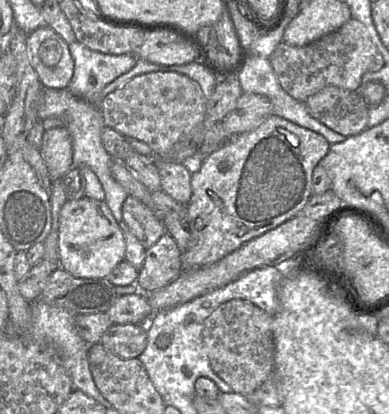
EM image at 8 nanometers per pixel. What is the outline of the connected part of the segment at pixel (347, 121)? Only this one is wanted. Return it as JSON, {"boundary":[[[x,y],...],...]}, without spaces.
{"boundary":[[[326,86],[304,103],[314,118],[345,137],[367,129],[368,104],[358,91]]]}

